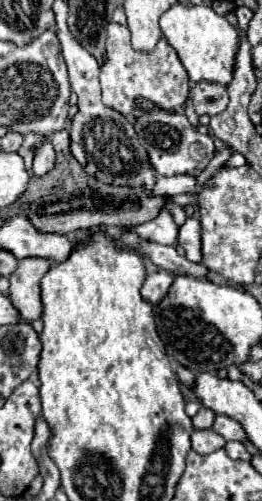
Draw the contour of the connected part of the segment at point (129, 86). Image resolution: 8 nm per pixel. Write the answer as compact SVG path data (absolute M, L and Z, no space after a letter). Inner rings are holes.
M109 23L107 27L107 61L101 67L101 89L103 103L123 115L141 117L147 111L163 109L163 111L179 111L189 99L189 81L183 63L179 61L175 49L159 39L155 51L141 53L135 51L129 43L129 29L119 23ZM137 99L145 99L153 103L151 109L141 109Z

